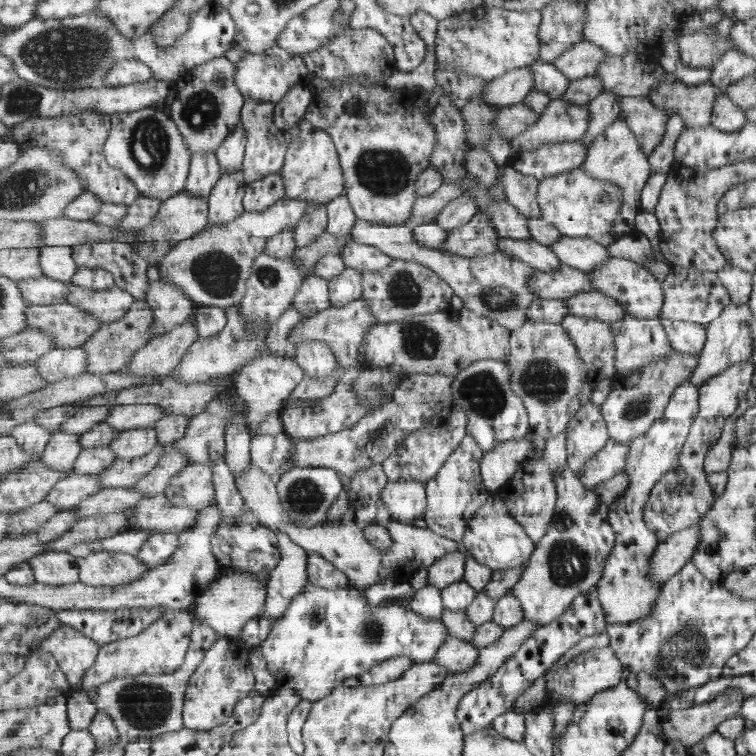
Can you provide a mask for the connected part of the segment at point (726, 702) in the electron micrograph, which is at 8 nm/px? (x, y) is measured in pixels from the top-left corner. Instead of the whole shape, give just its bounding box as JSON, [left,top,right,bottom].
[663,687,745,748]

